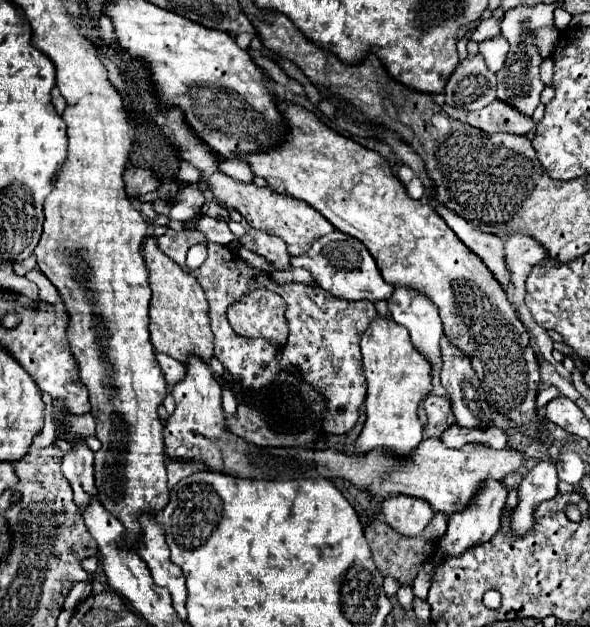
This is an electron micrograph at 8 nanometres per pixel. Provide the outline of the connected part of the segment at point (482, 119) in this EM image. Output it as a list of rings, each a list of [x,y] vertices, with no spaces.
[[[495,100],[489,106],[485,106],[483,110],[477,112],[469,112],[463,108],[451,108],[447,104],[443,104],[443,110],[447,116],[461,120],[465,124],[471,124],[473,128],[479,128],[487,134],[495,134],[495,132],[505,132],[505,134],[527,134],[531,130],[535,130],[535,122],[529,116],[523,116],[521,112],[517,112],[515,108]]]

